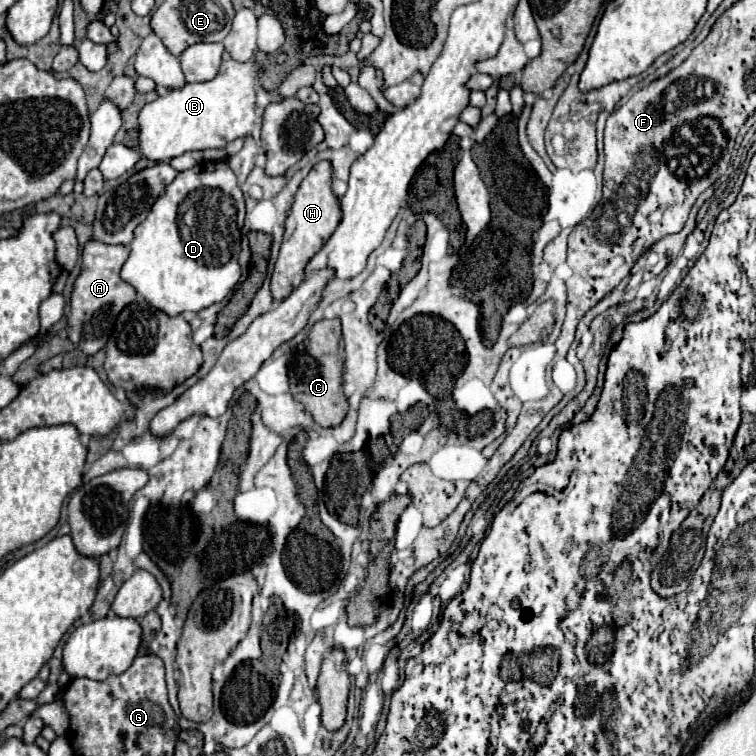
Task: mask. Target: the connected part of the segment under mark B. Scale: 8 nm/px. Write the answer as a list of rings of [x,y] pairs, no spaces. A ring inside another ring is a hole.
[[[226,60],[220,66],[216,78],[200,84],[184,84],[180,90],[170,90],[166,96],[158,96],[156,100],[142,106],[138,114],[138,150],[146,160],[152,162],[168,162],[176,156],[182,156],[190,150],[206,150],[206,148],[224,148],[228,142],[254,134],[260,120],[254,112],[256,106],[256,74],[258,66],[254,60],[242,64],[236,60]]]

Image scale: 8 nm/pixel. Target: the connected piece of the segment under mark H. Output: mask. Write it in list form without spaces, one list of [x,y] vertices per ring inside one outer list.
[[[320,160],[308,172],[308,176],[302,180],[298,192],[294,194],[292,208],[288,210],[288,216],[286,216],[284,240],[282,240],[280,254],[276,258],[272,280],[270,280],[274,300],[278,300],[278,302],[284,300],[296,286],[302,284],[304,266],[322,248],[322,244],[330,238],[330,234],[336,230],[340,218],[342,218],[340,202],[338,202],[336,194],[332,192],[332,166],[328,160]]]

